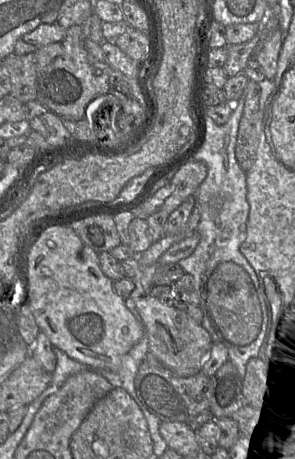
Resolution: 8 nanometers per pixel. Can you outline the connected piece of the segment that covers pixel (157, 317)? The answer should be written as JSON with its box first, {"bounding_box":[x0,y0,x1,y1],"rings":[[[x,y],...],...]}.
{"bounding_box":[136,295,214,377],"rings":[[[150,295],[139,298],[136,308],[148,337],[149,353],[178,377],[191,377],[201,372],[214,345],[211,335],[202,324],[186,312]]]}

